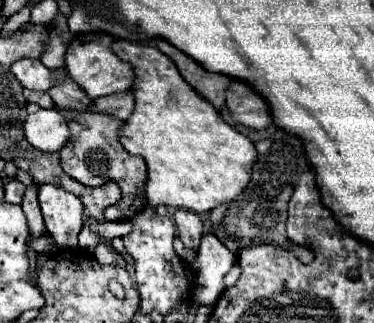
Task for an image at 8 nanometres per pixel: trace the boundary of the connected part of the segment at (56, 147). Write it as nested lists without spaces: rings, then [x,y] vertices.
[[[40,109],[24,121],[24,137],[40,151],[60,151],[70,139],[68,125],[56,109]]]

